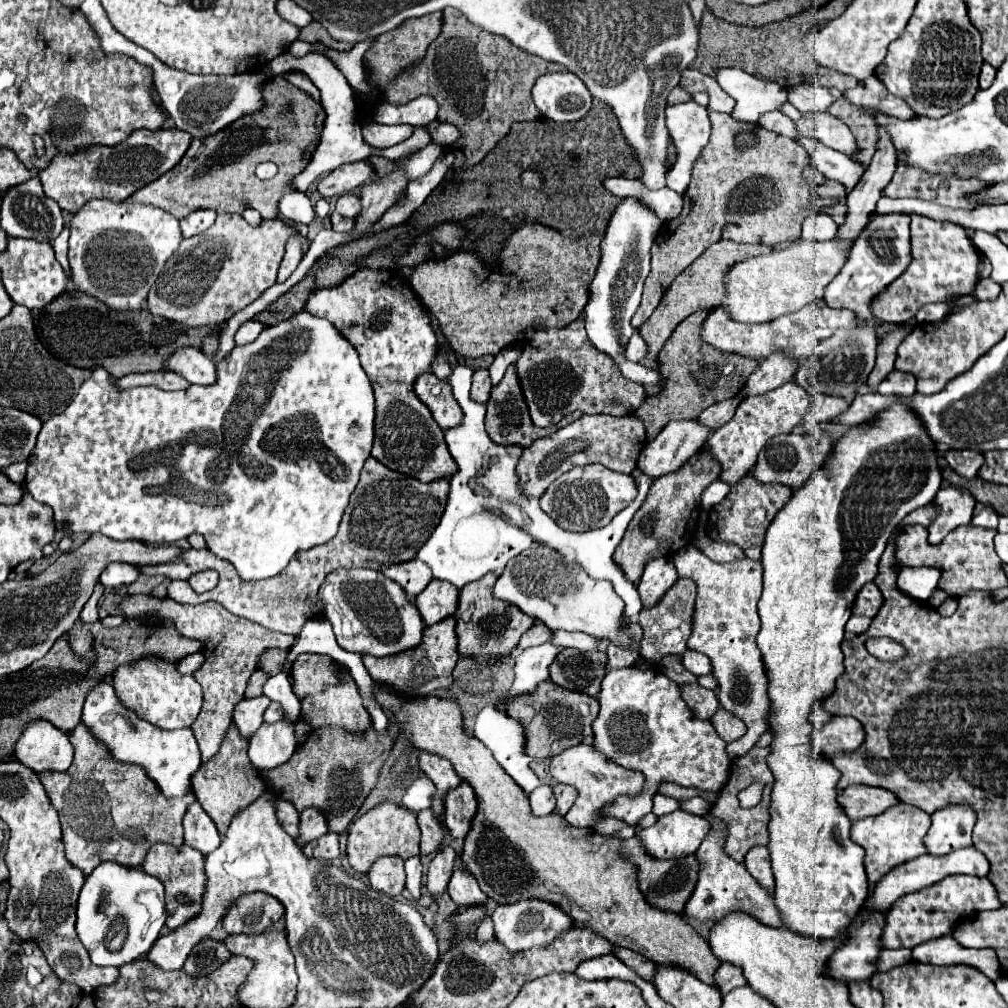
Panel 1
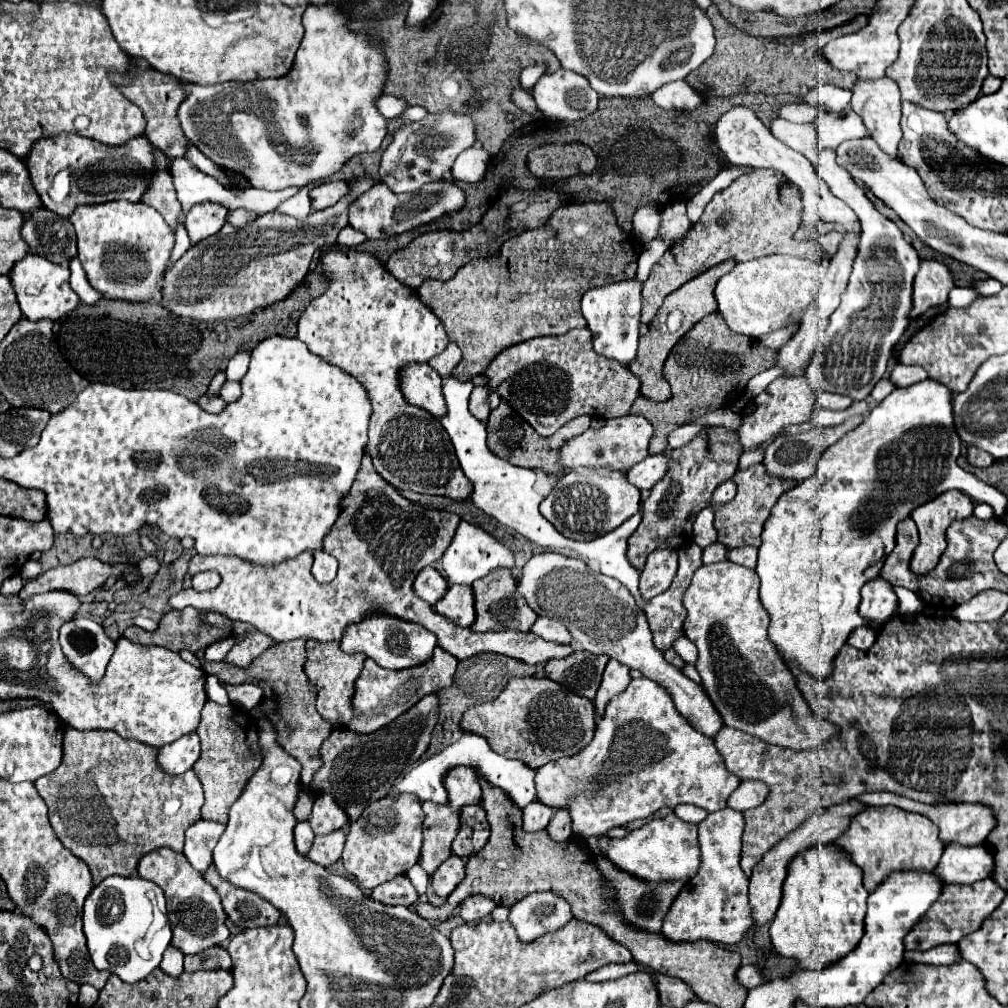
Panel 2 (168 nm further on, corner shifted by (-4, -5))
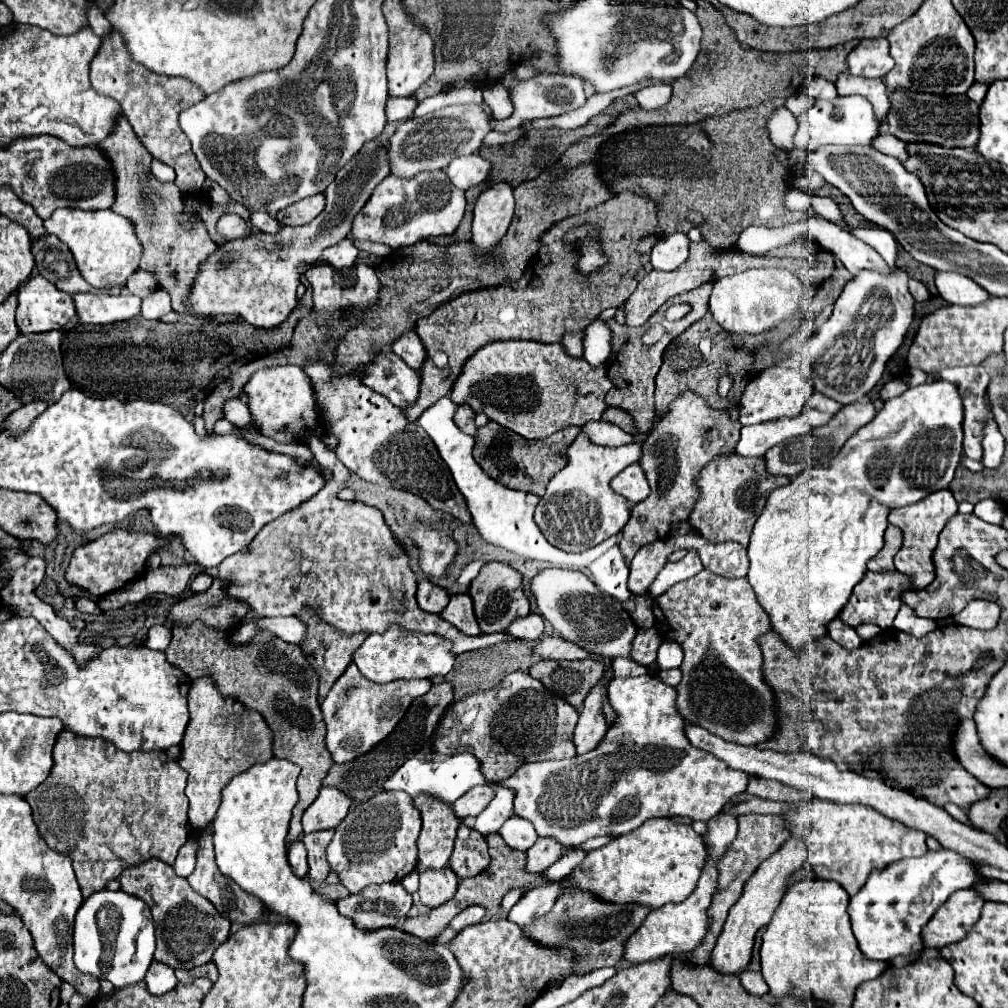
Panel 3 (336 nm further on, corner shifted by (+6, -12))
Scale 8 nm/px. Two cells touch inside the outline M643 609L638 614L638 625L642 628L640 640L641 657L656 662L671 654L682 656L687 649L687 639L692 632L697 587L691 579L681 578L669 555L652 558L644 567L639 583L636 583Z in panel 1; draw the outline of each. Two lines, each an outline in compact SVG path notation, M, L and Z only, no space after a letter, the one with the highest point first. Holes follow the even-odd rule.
M669 555L649 560L645 564L639 583L636 583L643 607L657 604L678 578L680 576Z
M678 578L675 584L660 597L657 604L644 607L638 614L638 625L642 628L640 640L641 657L656 662L671 654L682 656L687 649L687 639L692 632L692 615L694 612L697 587L691 579Z

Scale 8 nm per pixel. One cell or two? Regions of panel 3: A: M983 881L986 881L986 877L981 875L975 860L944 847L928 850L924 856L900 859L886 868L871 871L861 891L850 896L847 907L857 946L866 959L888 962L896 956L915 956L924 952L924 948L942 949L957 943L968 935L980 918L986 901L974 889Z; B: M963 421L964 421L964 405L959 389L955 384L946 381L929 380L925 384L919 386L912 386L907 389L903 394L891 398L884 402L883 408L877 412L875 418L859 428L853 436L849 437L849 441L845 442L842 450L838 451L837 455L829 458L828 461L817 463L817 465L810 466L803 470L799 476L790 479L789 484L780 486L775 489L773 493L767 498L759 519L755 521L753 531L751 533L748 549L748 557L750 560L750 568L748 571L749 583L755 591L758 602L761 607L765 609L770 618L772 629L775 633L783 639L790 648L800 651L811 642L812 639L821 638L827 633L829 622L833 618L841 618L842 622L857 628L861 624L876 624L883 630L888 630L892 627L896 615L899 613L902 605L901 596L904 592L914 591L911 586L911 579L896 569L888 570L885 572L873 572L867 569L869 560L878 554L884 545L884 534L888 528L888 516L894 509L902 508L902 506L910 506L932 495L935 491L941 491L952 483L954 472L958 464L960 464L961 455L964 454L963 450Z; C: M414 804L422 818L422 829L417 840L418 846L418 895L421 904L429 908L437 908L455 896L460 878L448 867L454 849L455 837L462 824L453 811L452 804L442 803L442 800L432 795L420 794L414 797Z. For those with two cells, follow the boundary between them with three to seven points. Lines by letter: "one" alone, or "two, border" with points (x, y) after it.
A: two, border (973, 889), (958, 889), (932, 914), (931, 918), (921, 929), (924, 947)
B: two, border (867, 569), (852, 588), (848, 599), (837, 614), (838, 616)
C: two, border (447, 867), (440, 867), (438, 869), (426, 868), (418, 871)

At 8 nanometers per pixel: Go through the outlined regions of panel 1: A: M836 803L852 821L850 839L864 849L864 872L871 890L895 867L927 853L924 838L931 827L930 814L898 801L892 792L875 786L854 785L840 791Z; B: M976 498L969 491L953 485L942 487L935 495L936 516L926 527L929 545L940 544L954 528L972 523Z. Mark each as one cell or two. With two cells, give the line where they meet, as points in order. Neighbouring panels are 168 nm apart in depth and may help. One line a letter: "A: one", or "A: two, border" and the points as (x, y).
A: two, border (898, 801), (877, 815), (870, 815), (852, 822)
B: one

